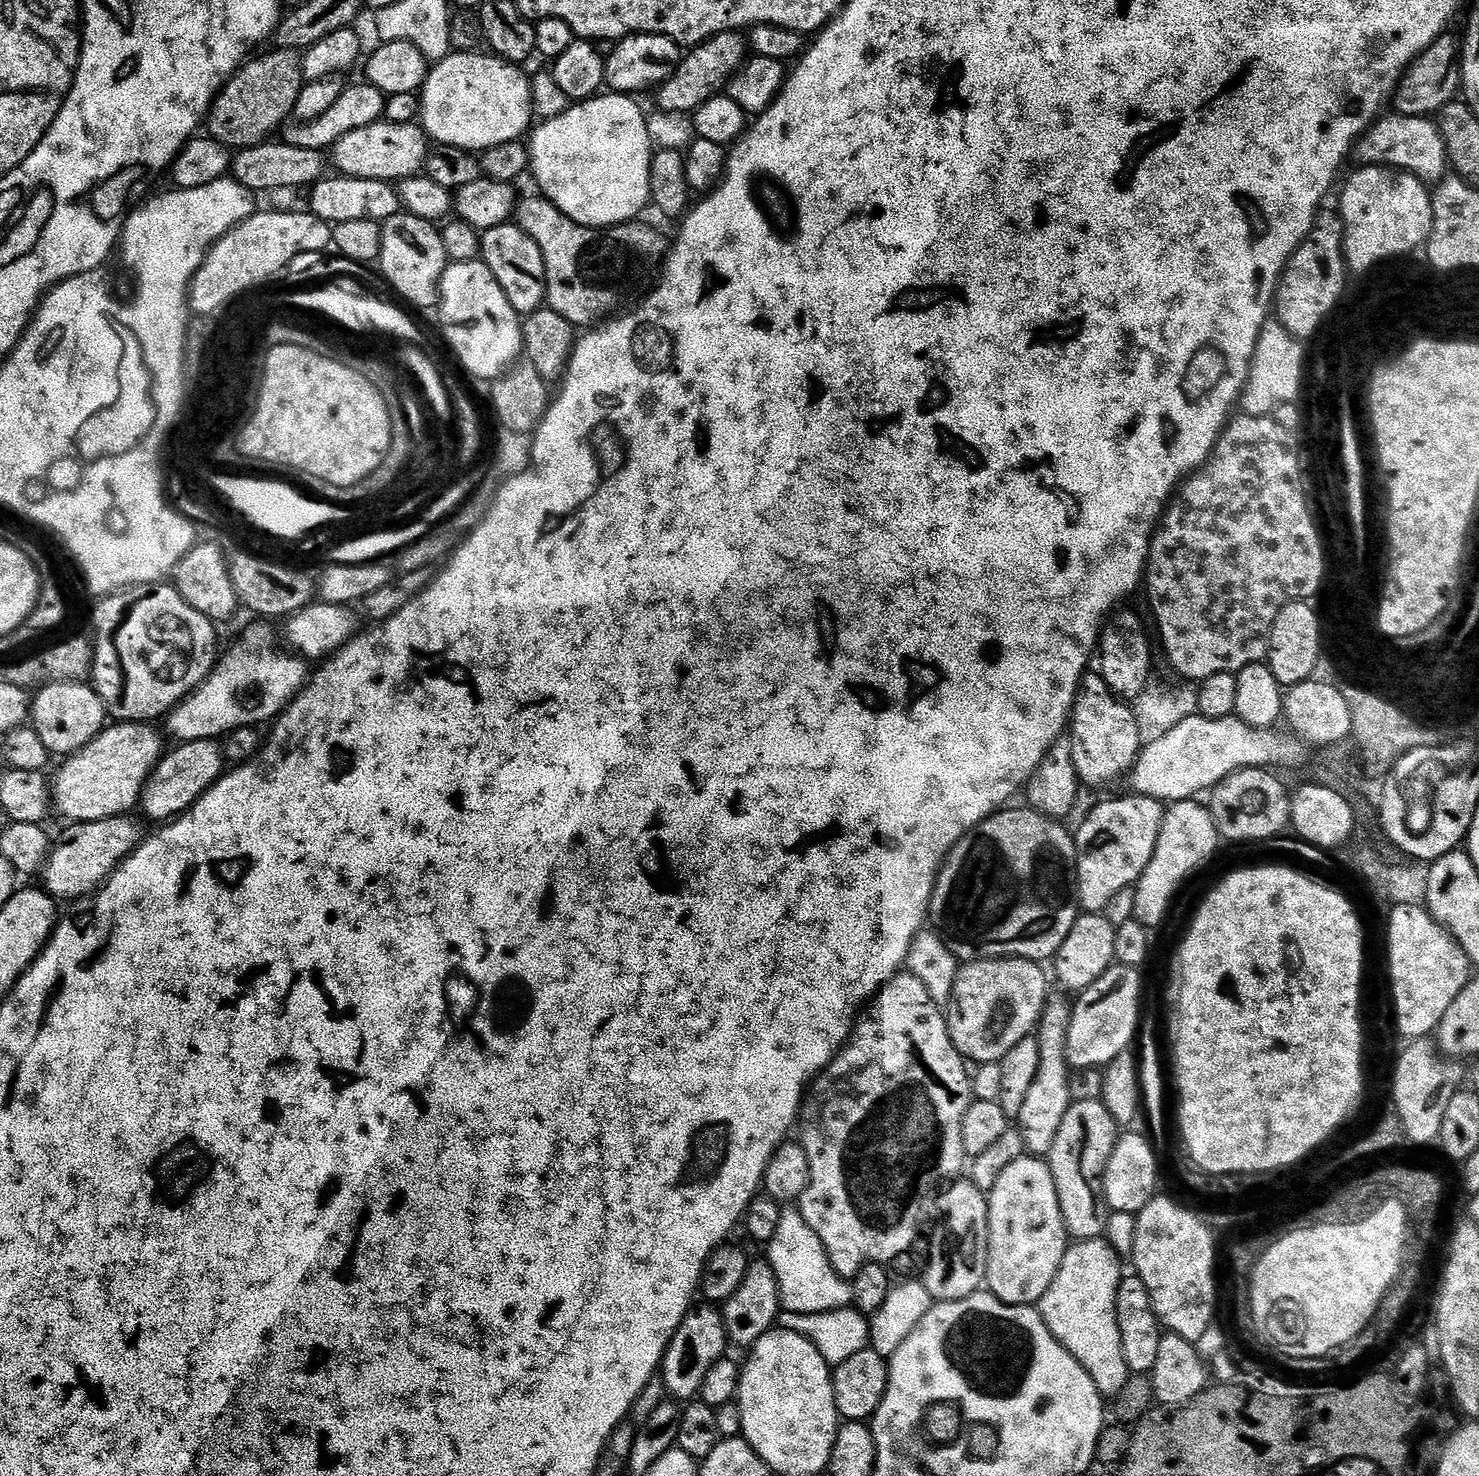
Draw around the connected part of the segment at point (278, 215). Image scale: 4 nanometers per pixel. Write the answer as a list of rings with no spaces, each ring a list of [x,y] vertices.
[[[274,210],[259,212],[252,213],[247,219],[231,227],[225,235],[213,241],[203,253],[205,256],[201,257],[188,284],[188,293],[192,298],[192,306],[194,306],[195,312],[204,312],[204,310],[219,306],[220,302],[226,300],[230,294],[234,294],[234,290],[246,288],[254,280],[262,279],[266,276],[266,272],[274,270],[282,260],[289,264],[295,261],[296,256],[302,252],[312,252],[331,245],[331,229],[310,212],[304,212],[304,214],[300,212],[276,212]]]

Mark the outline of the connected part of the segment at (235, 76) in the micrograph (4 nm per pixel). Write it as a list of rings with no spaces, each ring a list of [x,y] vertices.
[[[277,50],[260,56],[257,60],[249,59],[247,63],[236,69],[222,87],[212,97],[206,114],[212,118],[212,129],[207,132],[211,139],[228,150],[239,150],[263,144],[269,139],[268,134],[284,119],[286,121],[292,112],[292,103],[295,101],[297,91],[302,84],[302,76],[298,71],[298,60],[291,56],[288,50]]]

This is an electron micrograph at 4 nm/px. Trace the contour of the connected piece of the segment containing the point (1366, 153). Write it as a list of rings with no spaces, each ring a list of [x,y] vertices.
[[[1397,112],[1389,113],[1364,129],[1355,140],[1352,146],[1353,160],[1360,164],[1392,166],[1418,174],[1428,182],[1441,183],[1447,175],[1446,162],[1449,163],[1450,158],[1447,143],[1437,123],[1421,115],[1402,116]]]

